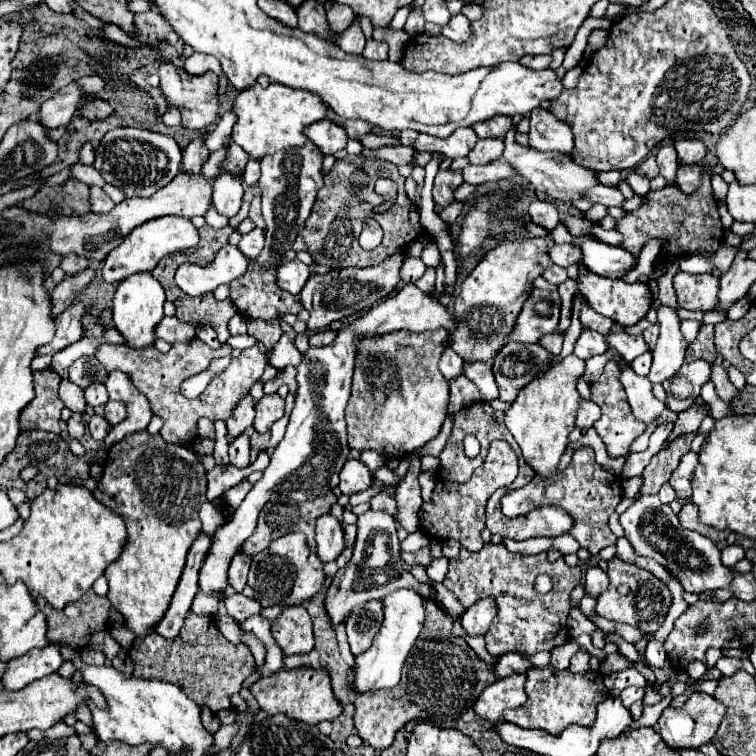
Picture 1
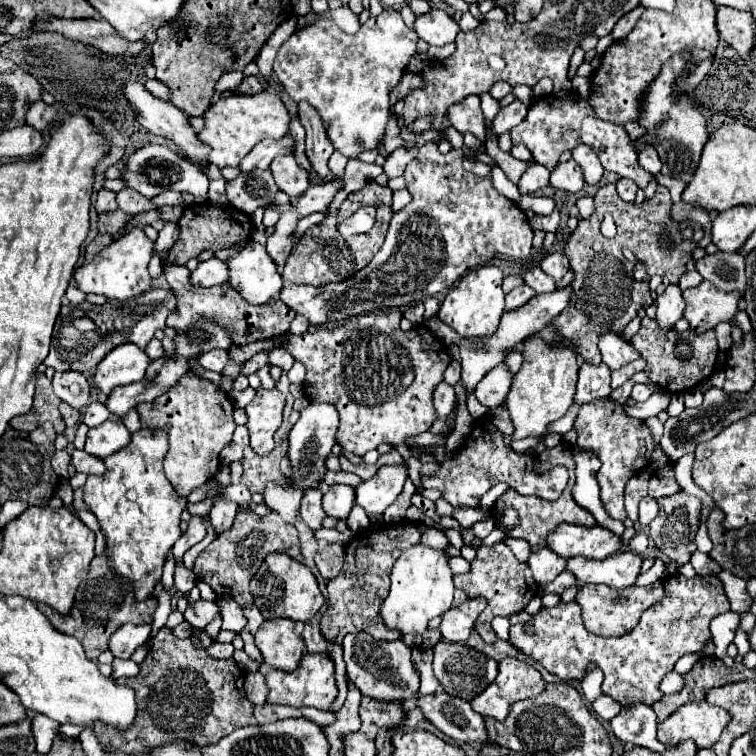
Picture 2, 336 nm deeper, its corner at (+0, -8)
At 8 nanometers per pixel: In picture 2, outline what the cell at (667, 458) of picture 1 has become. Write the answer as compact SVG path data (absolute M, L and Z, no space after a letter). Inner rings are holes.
M668 463L664 469L656 471L648 481L648 495L654 499L674 495L678 491L680 491L680 485L676 483L676 477L674 477L674 463Z

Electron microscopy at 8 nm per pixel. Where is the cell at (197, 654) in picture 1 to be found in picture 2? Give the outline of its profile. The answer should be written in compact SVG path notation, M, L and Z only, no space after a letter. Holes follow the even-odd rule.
M162 627L152 639L146 659L140 663L138 677L122 677L120 685L128 685L138 697L138 715L130 729L120 737L114 727L96 723L94 733L102 747L114 747L128 755L150 755L158 745L188 741L198 747L218 743L234 729L254 723L254 703L244 693L244 671L234 659L216 661L202 647L194 647L192 639L174 637L170 627Z

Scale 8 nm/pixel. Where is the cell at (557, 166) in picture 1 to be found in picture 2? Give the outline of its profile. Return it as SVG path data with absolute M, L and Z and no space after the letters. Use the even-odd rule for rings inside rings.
M525 85L513 86L512 93L528 107L534 100L532 88Z

